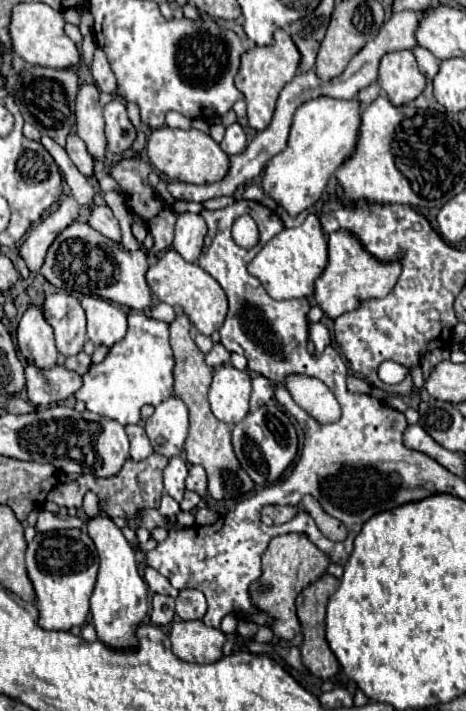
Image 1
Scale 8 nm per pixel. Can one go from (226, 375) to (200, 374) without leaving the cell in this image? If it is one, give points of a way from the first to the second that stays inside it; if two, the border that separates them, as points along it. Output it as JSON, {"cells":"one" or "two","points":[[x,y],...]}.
{"cells":"two","points":[[214,369],[208,393],[211,412],[221,422],[232,425]]}

